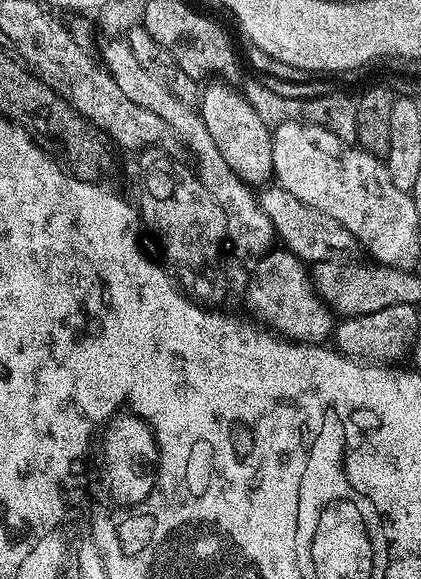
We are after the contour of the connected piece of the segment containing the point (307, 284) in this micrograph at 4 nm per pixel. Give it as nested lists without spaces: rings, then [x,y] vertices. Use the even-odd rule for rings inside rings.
[[[270,251],[253,266],[250,282],[247,284],[245,304],[255,309],[262,317],[267,317],[274,325],[279,325],[283,334],[296,341],[322,343],[326,336],[336,329],[336,314],[323,300],[315,288],[314,279],[307,262],[295,253]]]

